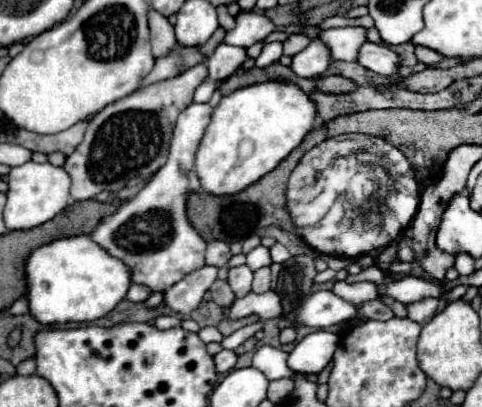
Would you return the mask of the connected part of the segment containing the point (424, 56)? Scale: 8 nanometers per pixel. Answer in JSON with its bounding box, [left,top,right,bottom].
[415,45,443,67]

